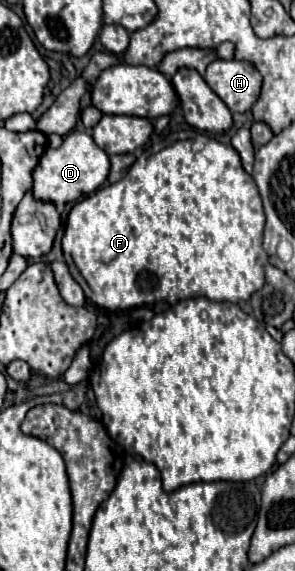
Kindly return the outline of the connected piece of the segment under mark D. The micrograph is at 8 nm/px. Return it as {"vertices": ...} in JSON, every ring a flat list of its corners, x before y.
{"vertices":[[74,130,64,136,60,148,48,148,46,154,38,162,38,170,34,170,34,186,32,194,36,198,46,198,46,202,54,202,56,206,64,206,68,202,78,202,84,194,100,188,110,172,108,154,96,146,88,132]]}

